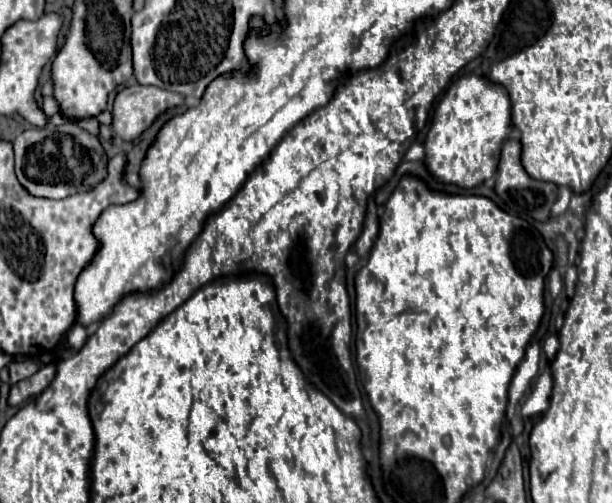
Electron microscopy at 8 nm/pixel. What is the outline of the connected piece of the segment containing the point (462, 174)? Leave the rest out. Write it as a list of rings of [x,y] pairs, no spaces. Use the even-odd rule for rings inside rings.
[[[465,74],[449,86],[437,106],[435,120],[425,138],[427,166],[441,182],[473,188],[495,174],[503,140],[511,130],[511,100],[505,88],[487,78]]]

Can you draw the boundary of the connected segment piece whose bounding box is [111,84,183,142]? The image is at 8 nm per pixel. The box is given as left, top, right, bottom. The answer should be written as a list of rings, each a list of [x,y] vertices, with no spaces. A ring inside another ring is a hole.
[[[125,86],[113,102],[113,132],[125,142],[133,142],[167,108],[183,104],[183,94],[157,86]]]

